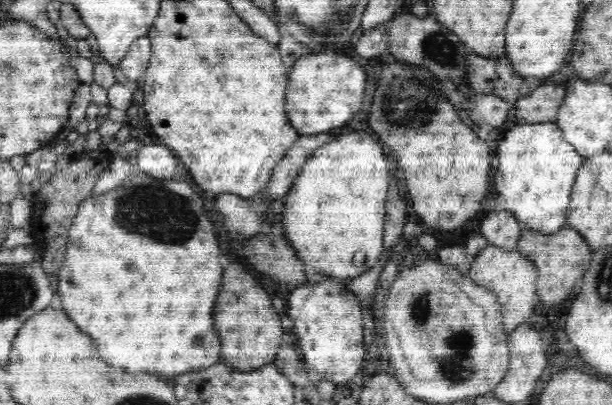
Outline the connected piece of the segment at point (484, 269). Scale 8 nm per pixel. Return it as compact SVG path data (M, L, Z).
M489 244L475 256L467 277L480 286L486 286L498 297L503 329L508 335L514 332L538 308L534 302L537 294L537 268L518 250L504 250L500 246Z

